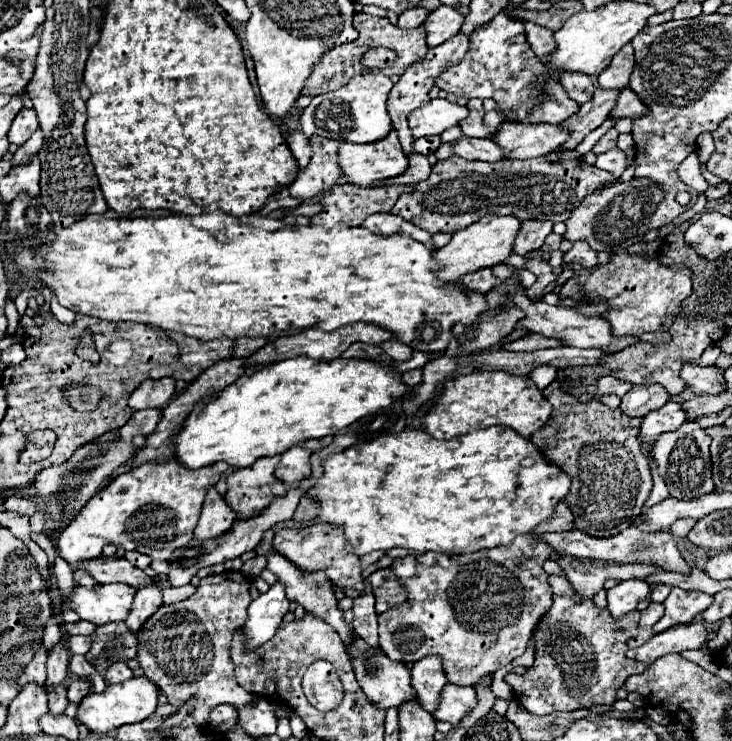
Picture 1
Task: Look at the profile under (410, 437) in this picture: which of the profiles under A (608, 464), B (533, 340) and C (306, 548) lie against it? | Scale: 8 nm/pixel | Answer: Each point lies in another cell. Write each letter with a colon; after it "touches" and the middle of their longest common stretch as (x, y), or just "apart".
A: touches (555, 464)
B: apart
C: touches (344, 536)

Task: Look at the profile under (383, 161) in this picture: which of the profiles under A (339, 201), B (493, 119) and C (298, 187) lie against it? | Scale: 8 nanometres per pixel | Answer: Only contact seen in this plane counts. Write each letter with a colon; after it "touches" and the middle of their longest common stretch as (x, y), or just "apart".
A: touches (357, 185)
B: apart
C: touches (338, 159)

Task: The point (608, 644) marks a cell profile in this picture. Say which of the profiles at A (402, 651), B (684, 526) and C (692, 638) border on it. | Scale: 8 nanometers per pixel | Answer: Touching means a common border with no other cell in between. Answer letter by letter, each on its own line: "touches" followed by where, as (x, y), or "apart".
A: touches (548, 608)
B: apart
C: touches (635, 659)

